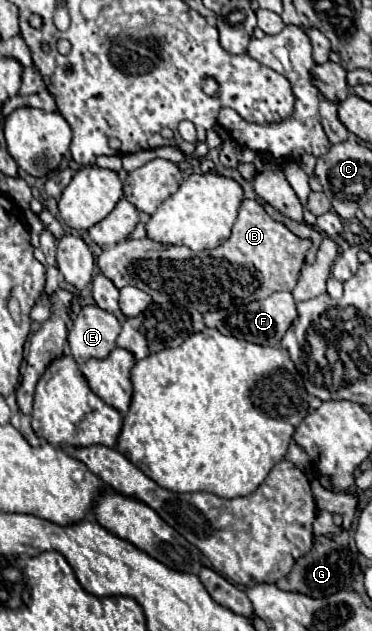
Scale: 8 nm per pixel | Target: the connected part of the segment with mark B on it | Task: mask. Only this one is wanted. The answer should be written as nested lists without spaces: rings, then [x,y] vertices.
[[[246,199],[240,207],[232,235],[218,249],[196,253],[188,247],[168,245],[158,251],[158,245],[148,237],[126,239],[102,251],[98,269],[118,289],[134,285],[152,295],[158,303],[174,301],[178,305],[190,305],[200,313],[208,313],[266,299],[274,291],[292,291],[310,247],[310,239],[302,239],[284,223],[274,221],[256,199]]]

